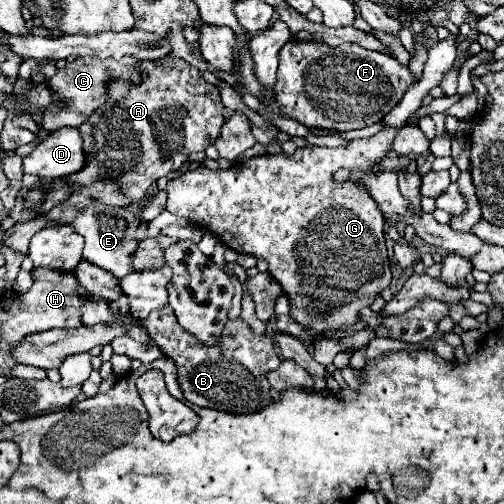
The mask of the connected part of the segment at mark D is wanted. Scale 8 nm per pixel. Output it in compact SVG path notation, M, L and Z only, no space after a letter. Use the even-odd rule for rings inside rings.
M60 128L48 134L44 142L40 142L32 154L24 158L24 174L36 174L40 178L64 178L80 172L86 164L84 148L82 148L82 136L78 128Z

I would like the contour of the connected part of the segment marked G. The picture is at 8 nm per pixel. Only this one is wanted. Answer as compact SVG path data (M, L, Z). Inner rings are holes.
M384 128L370 138L350 140L344 148L306 146L298 148L292 156L284 152L262 154L228 170L212 172L210 168L194 166L168 182L166 210L210 230L238 254L250 254L256 260L268 262L268 274L282 286L290 300L292 320L304 326L316 340L340 340L336 332L360 322L360 310L370 306L388 288L392 272L384 244L384 216L378 212L378 204L358 180L350 178L344 184L336 184L334 174L338 170L378 172L376 164L392 150L396 132L398 128Z

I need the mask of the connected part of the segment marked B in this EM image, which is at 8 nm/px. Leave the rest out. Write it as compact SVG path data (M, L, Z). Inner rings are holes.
M170 306L162 308L162 312L154 312L154 316L148 316L142 324L162 354L174 360L178 368L178 382L188 402L200 408L214 408L232 414L254 414L272 402L266 374L278 368L280 358L270 334L256 336L250 332L246 322L238 318L226 324L222 344L218 344L218 348L202 348L194 336L182 332L182 326L174 320Z

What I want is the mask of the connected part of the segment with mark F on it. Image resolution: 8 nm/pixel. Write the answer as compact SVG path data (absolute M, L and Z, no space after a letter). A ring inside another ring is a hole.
M290 40L280 50L274 100L278 100L282 114L306 128L346 132L382 120L412 84L410 68L392 56L370 52L358 44L332 48L318 40Z

